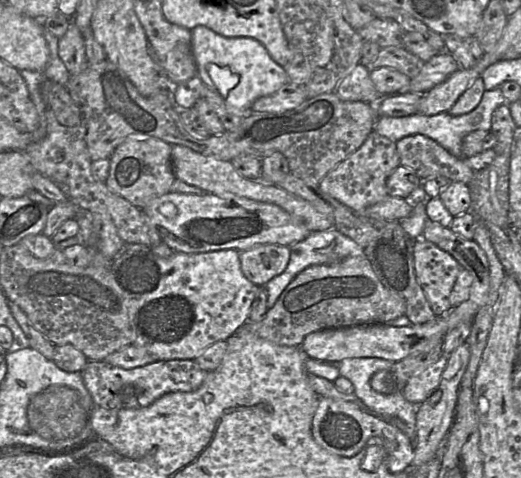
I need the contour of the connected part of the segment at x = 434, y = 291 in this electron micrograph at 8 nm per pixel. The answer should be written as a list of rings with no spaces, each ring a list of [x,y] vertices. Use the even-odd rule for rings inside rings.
[[[423,239],[415,242],[414,265],[418,283],[436,316],[442,316],[455,308],[450,302],[450,294],[460,272],[466,269],[450,253]]]

